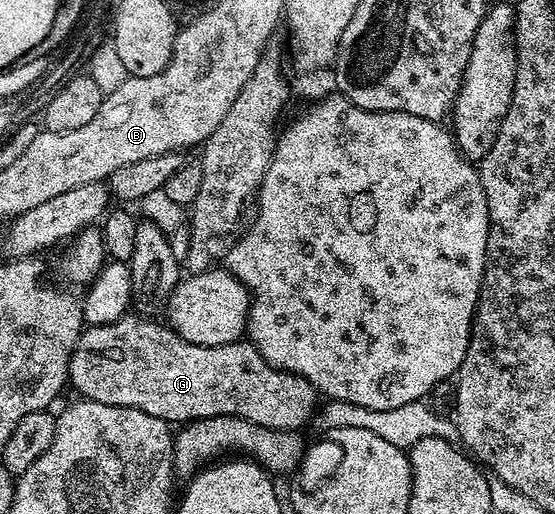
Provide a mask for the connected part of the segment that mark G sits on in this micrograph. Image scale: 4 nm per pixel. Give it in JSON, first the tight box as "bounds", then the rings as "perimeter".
{"bounds":[69,314,320,432],"perimeter":[[[127,314],[121,316],[116,322],[108,322],[107,324],[95,324],[87,327],[83,331],[81,338],[78,340],[77,346],[70,359],[70,379],[69,387],[78,391],[79,397],[87,400],[95,400],[96,402],[104,402],[108,406],[124,406],[125,408],[135,408],[136,410],[144,410],[144,414],[152,414],[152,418],[160,418],[171,426],[181,426],[192,420],[203,420],[204,418],[212,418],[213,416],[235,416],[236,418],[244,418],[248,422],[256,422],[256,426],[264,426],[272,430],[284,430],[292,432],[302,430],[311,423],[312,417],[320,404],[320,393],[318,389],[312,386],[312,382],[308,382],[302,376],[297,376],[291,372],[285,372],[279,368],[274,368],[260,354],[260,350],[249,342],[239,342],[237,344],[221,344],[220,346],[200,346],[188,342],[184,338],[180,338],[178,333],[169,326],[161,328],[153,319],[143,318],[138,314]]]}

